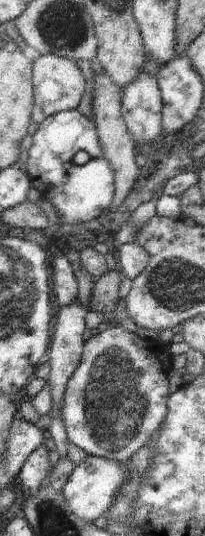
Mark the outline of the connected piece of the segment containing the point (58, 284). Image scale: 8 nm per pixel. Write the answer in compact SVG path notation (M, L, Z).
M50 256L50 265L53 295L56 296L60 307L78 300L79 287L67 257Z

